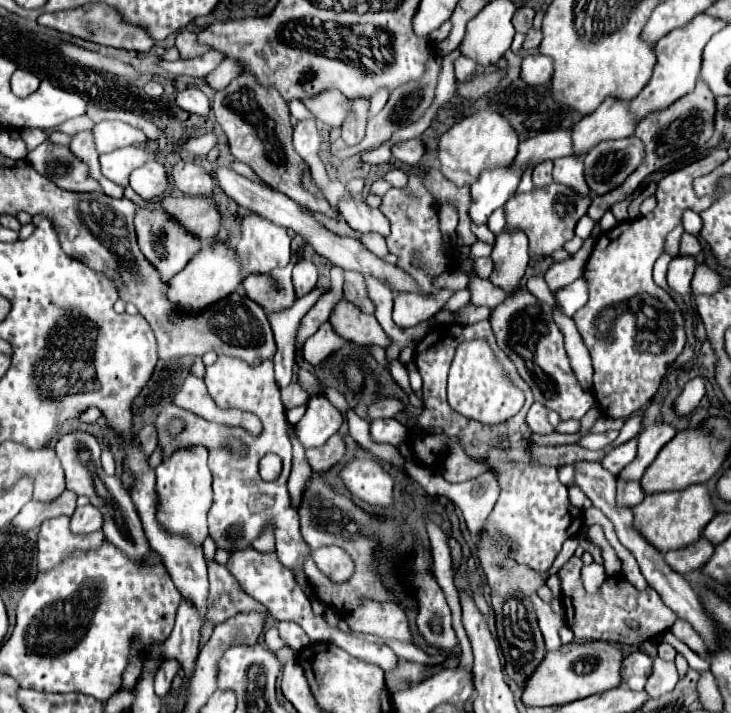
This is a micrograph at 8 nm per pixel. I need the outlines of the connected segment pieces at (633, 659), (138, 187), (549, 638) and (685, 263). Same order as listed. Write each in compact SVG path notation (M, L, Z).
M631 652L625 656L621 666L621 682L633 690L641 690L647 682L647 676L651 672L653 658L645 652Z
M149 158L149 164L145 164L145 168L131 172L131 188L145 200L161 198L167 192L167 186L167 172L155 158Z
M537 594L533 596L533 606L535 606L537 618L539 618L539 628L541 628L541 632L543 632L547 650L557 650L557 648L561 646L559 630L565 626L565 618L559 616L559 614L555 614L555 612L551 610L551 606L545 604Z
M675 256L669 264L667 284L677 294L691 294L691 276L695 270L695 260L687 256Z

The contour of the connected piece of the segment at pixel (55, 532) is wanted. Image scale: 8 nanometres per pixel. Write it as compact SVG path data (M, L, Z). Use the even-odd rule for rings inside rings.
M69 516L49 518L41 524L37 550L39 550L39 570L49 570L53 564L59 564L69 552L83 548L97 548L105 538L101 530L93 534L73 534L69 528Z

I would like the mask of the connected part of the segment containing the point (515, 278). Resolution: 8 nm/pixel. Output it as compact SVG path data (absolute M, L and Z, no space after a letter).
M503 230L497 236L491 260L493 260L493 272L489 276L489 282L505 290L507 294L513 294L521 286L521 278L529 264L527 236L521 230L513 232Z

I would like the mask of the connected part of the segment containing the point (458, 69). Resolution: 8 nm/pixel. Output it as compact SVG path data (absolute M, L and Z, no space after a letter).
M459 56L459 58L453 62L455 78L457 78L459 82L469 80L469 78L473 76L473 72L475 72L475 66L477 66L477 64L473 64L473 60L469 60L469 58L461 58L461 56Z

